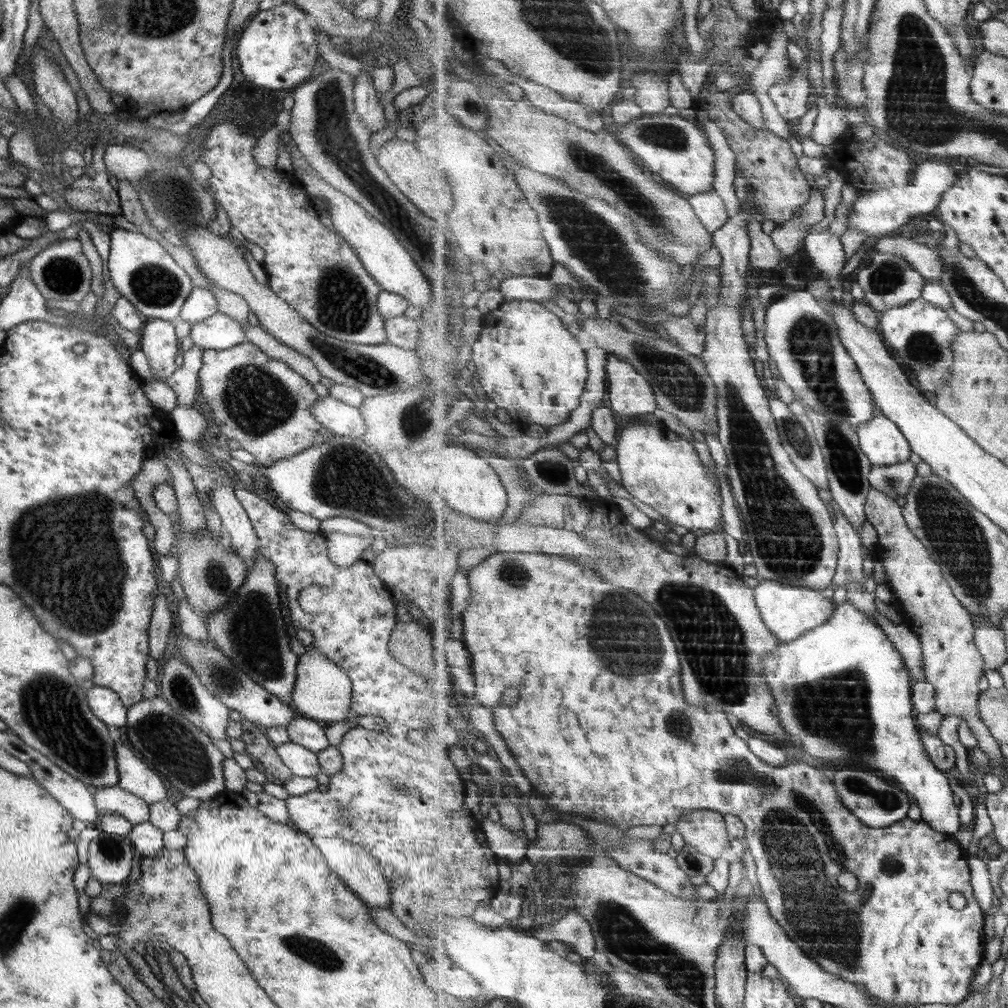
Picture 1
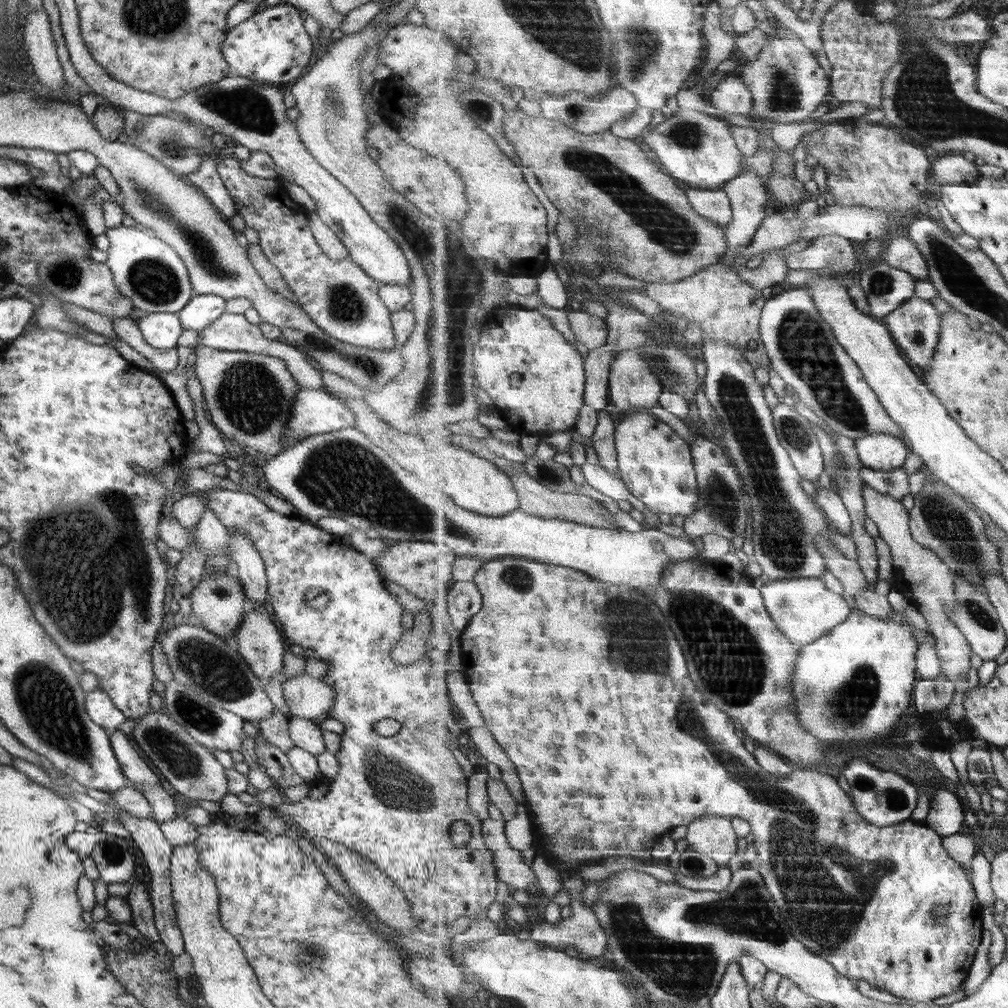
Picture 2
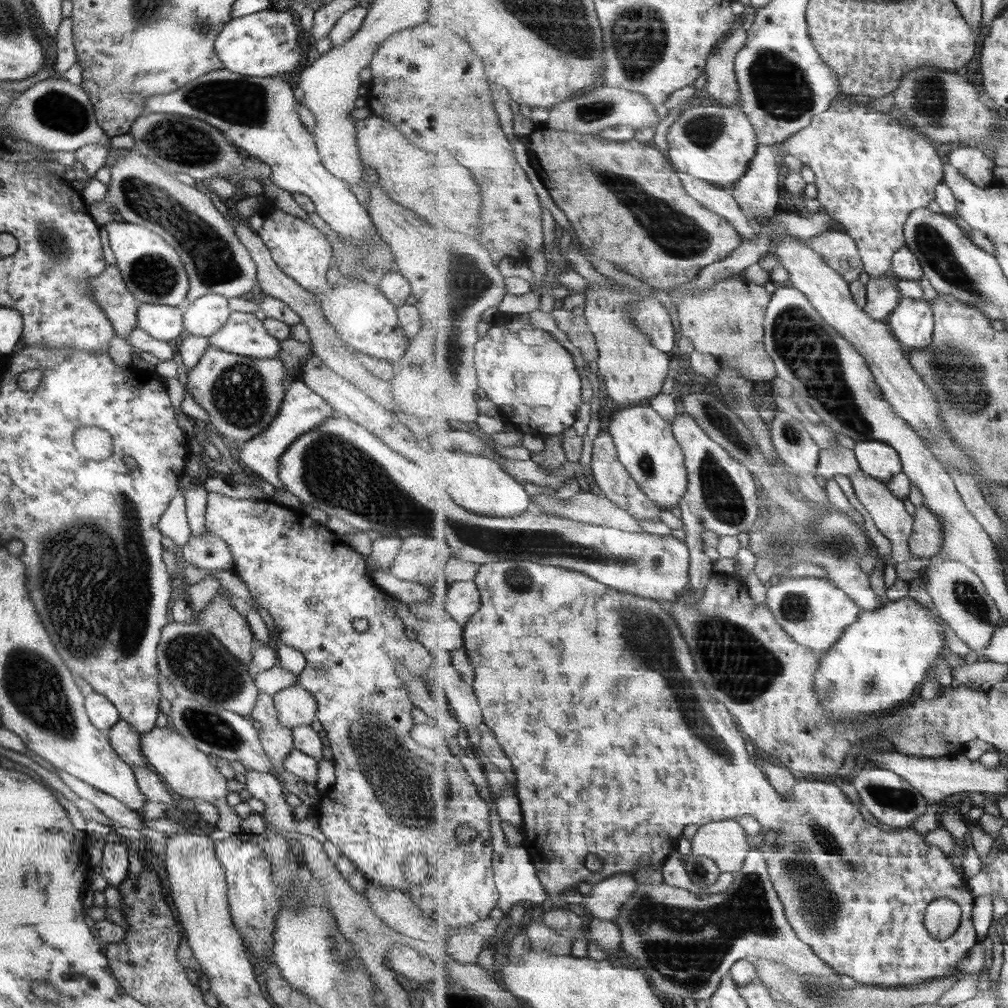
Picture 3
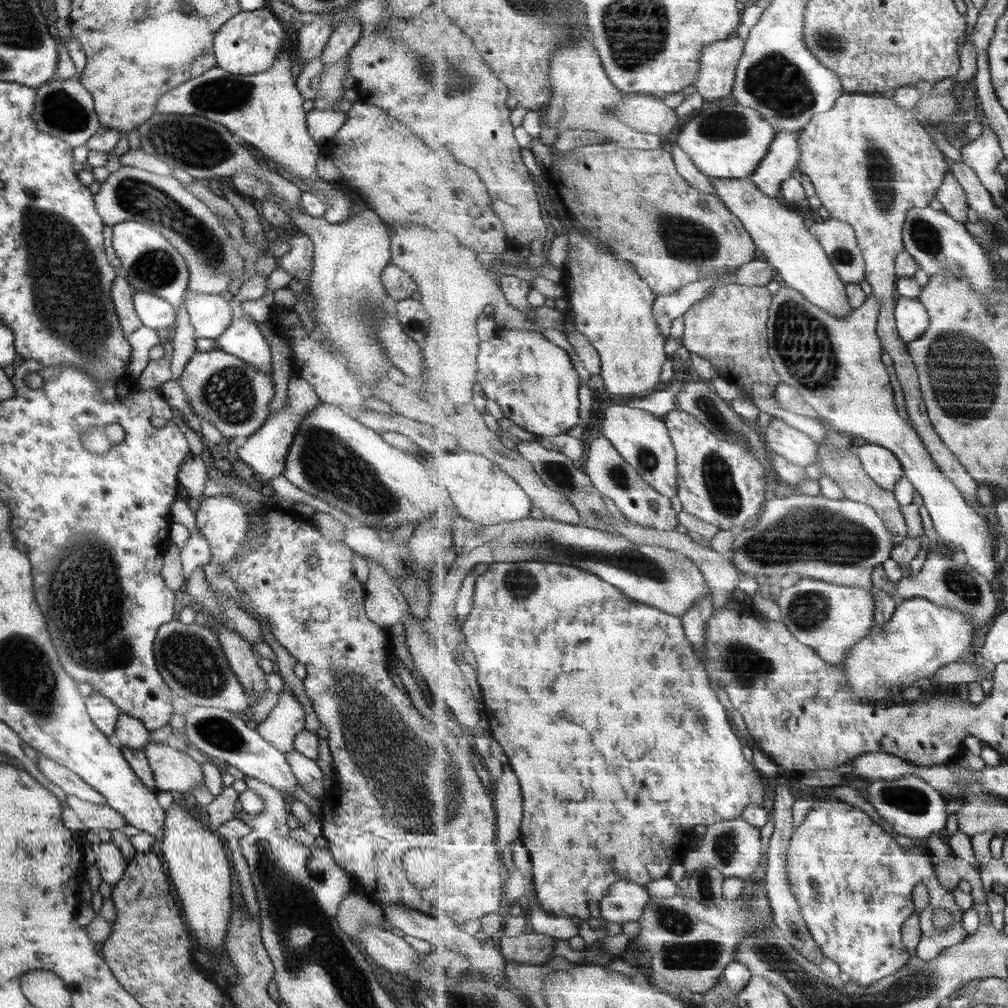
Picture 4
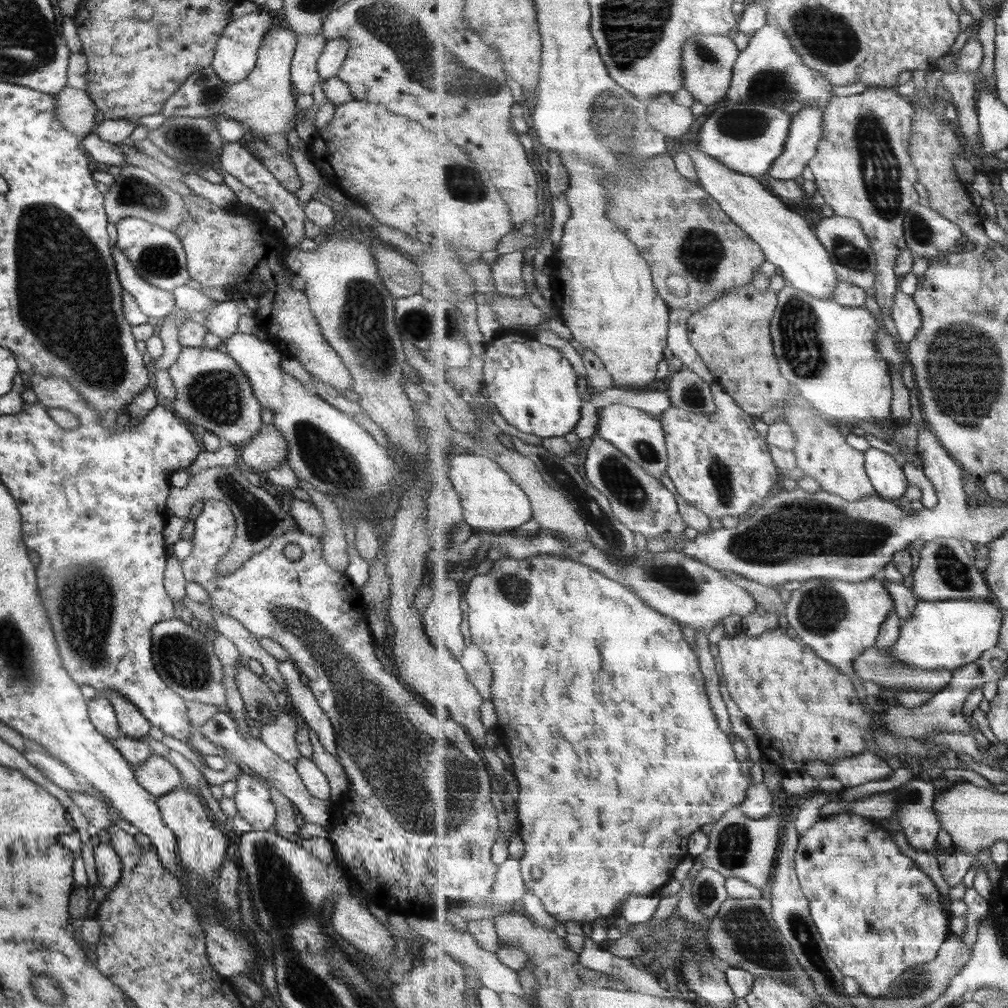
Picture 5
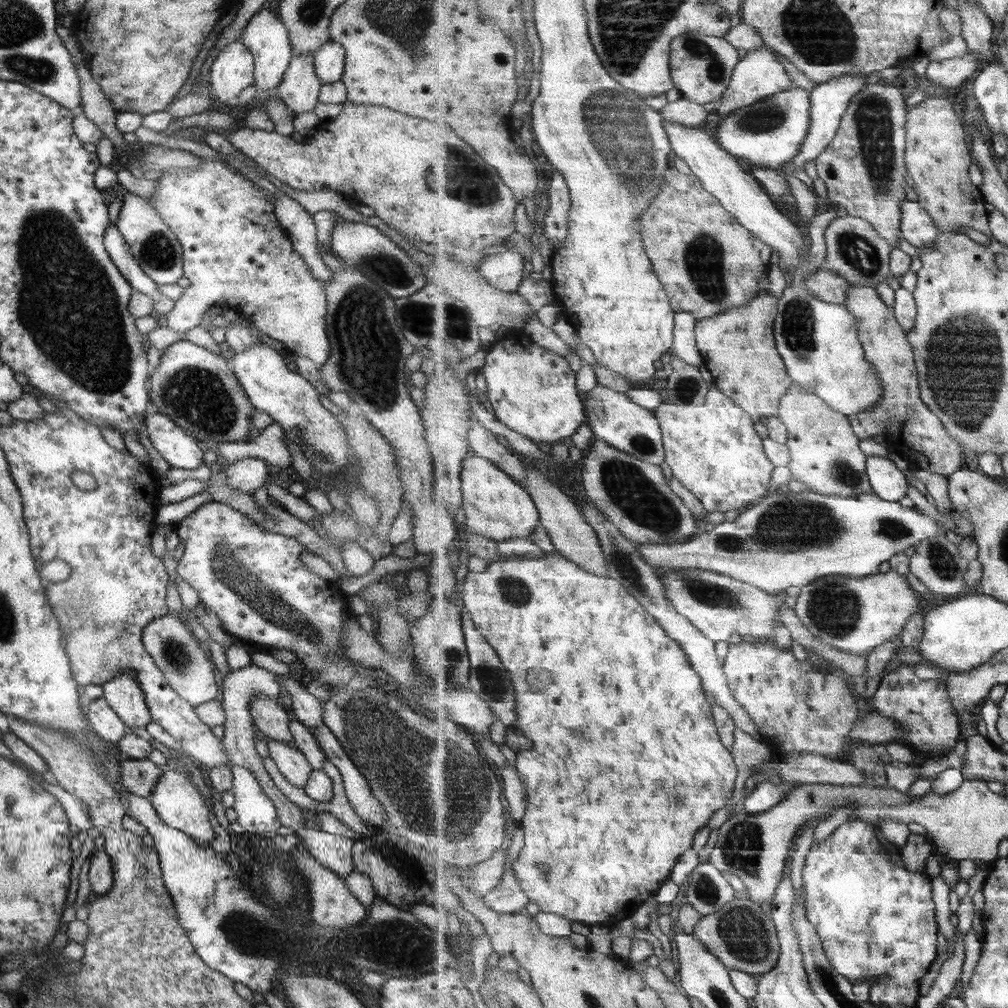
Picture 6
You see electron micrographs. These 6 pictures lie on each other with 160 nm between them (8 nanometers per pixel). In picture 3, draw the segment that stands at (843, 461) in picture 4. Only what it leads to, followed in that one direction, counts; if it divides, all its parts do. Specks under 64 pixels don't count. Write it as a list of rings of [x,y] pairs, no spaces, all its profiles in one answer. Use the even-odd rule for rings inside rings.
[[[865,471],[856,472],[855,474],[849,475],[848,478],[854,488],[856,498],[870,513],[876,528],[891,542],[891,555],[894,560],[898,563],[909,562],[909,560],[917,558],[917,556],[911,552],[908,543],[914,531],[915,520],[914,516],[911,516],[911,514],[905,510],[903,501],[898,496],[891,494],[891,490],[887,488],[885,482],[869,476]]]

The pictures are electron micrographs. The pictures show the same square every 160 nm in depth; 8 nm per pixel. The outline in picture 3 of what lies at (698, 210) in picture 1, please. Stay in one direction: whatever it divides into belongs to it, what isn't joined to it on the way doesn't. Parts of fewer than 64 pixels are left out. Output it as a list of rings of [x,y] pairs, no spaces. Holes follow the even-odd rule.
[[[680,172],[682,184],[685,184],[685,190],[688,194],[697,200],[703,208],[714,211],[721,218],[725,218],[729,224],[733,225],[744,240],[753,239],[757,229],[751,225],[749,218],[743,214],[741,206],[733,198],[730,189],[721,188],[717,185],[701,180],[699,177],[691,176],[687,172]]]

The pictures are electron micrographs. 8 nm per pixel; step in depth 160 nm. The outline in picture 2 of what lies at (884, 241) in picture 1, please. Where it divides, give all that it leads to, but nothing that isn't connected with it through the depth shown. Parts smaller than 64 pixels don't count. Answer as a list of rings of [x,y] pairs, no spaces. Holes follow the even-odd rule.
[[[900,234],[893,241],[889,241],[882,254],[882,260],[885,260],[889,266],[908,272],[917,280],[929,279],[930,272],[925,258],[917,249],[915,242],[907,236]]]

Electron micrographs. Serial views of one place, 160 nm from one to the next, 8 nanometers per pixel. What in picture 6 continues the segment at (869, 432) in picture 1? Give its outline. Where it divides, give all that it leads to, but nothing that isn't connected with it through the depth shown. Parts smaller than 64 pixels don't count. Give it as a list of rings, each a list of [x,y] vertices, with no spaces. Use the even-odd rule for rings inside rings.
[[[881,456],[868,458],[868,475],[873,493],[889,502],[899,502],[907,496],[907,476],[895,466],[893,460]]]

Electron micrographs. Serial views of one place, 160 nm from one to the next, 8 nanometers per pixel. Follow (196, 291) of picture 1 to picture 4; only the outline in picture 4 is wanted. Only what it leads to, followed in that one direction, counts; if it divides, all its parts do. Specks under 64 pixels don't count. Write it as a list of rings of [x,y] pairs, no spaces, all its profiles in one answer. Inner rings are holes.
[[[185,290],[182,305],[197,338],[216,340],[231,323],[231,308],[219,295],[191,293]]]

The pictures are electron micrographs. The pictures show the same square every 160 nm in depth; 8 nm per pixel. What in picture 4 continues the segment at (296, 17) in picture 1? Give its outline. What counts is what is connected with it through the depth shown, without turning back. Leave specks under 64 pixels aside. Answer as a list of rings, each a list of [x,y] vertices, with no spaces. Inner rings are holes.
[[[267,8],[238,12],[229,17],[215,33],[212,51],[216,66],[233,75],[254,75],[263,72],[285,47],[287,36],[279,19]]]

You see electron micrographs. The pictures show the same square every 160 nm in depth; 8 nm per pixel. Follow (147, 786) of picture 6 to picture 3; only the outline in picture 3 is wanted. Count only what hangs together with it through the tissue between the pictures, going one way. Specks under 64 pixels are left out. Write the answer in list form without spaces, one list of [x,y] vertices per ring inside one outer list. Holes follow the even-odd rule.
[[[169,726],[155,727],[149,732],[141,733],[140,751],[147,765],[161,776],[160,780],[163,780],[162,782],[174,793],[182,796],[182,800],[198,798],[212,804],[218,810],[216,827],[223,832],[240,833],[240,829],[237,828],[239,818],[235,815],[233,808],[227,806],[225,800],[229,792],[226,787],[227,780],[218,772],[217,766],[207,755],[199,752]]]

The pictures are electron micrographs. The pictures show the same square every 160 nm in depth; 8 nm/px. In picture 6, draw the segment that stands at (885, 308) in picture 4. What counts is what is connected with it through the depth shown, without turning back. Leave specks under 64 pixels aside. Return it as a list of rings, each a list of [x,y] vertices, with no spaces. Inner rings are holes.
[[[884,81],[867,85],[849,103],[840,130],[837,131],[836,138],[828,146],[828,150],[815,160],[819,178],[828,189],[830,202],[845,209],[848,215],[867,220],[875,227],[877,234],[891,244],[891,250],[897,248],[897,241],[902,238],[903,202],[909,202],[905,194],[905,185],[907,185],[905,176],[909,176],[905,158],[908,114],[905,96],[897,86]]]

